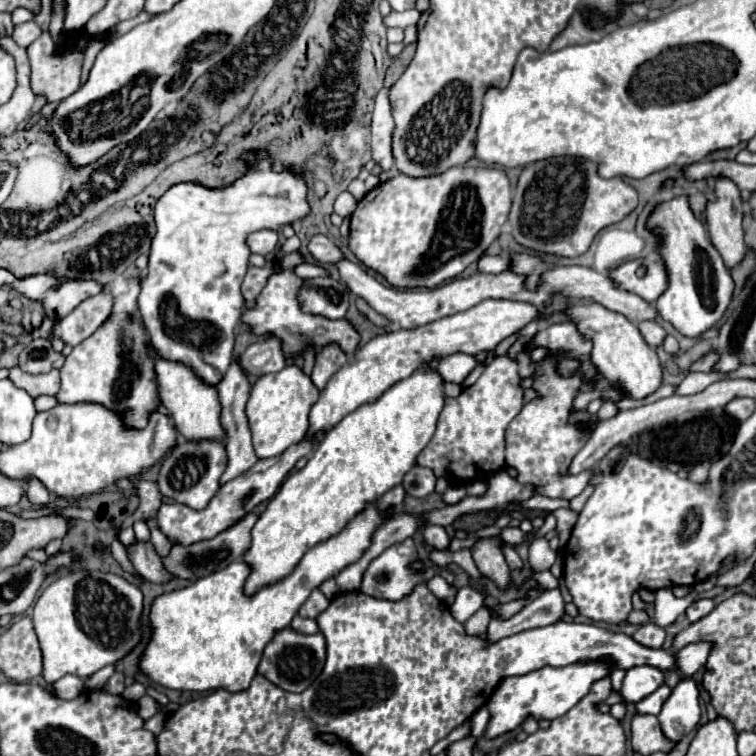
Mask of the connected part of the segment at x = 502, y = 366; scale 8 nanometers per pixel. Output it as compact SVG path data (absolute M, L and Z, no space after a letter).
M506 355L494 357L472 387L464 389L456 399L446 399L438 429L418 455L418 465L430 467L436 477L452 475L464 483L488 479L492 473L504 469L504 431L522 405L518 363Z

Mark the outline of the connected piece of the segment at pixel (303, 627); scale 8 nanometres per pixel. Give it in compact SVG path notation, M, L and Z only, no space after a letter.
M298 615L292 619L290 627L292 627L294 631L306 633L306 635L312 635L312 633L318 633L318 631L320 631L320 629L318 629L318 623L316 623L314 619L304 619L304 617L298 617Z

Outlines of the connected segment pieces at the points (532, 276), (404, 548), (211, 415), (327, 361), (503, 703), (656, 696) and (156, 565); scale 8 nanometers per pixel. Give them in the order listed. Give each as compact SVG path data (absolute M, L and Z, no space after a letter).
M516 253L512 255L512 271L520 275L528 275L526 287L536 289L536 283L540 281L540 273L544 273L548 265L538 257L538 255L526 255L526 253Z
M406 539L404 543L398 543L398 545L392 545L390 549L386 549L380 557L376 557L366 573L364 573L364 579L362 579L362 587L360 591L370 595L370 597L376 597L376 599L388 599L388 601L400 601L402 597L410 595L414 591L416 585L420 583L426 583L432 579L434 575L434 569L428 565L426 567L426 573L414 573L414 569L410 569L410 565L414 561L418 561L418 551L416 551L416 545L412 539Z
M154 353L154 357L156 357L156 375L158 375L158 385L160 385L160 397L162 397L162 403L164 403L164 407L166 407L166 409L168 409L168 413L172 415L172 419L174 419L174 425L176 425L178 433L180 433L182 437L186 437L188 441L194 441L194 439L224 439L224 437L226 437L226 433L224 433L224 429L222 429L222 425L220 425L220 403L218 403L218 393L216 393L216 387L210 387L210 385L202 383L202 381L200 381L200 379L194 375L194 371L192 371L190 367L182 365L182 363L166 361L166 359L158 357L156 353Z
M330 343L330 345L322 347L320 353L316 355L316 363L310 373L312 383L318 389L324 389L328 379L332 377L332 373L336 373L344 363L346 363L346 353L340 349L338 343Z
M602 659L602 661L580 661L558 669L542 667L528 675L506 677L506 681L500 681L498 689L494 689L490 701L486 703L492 715L486 729L486 737L492 739L506 731L516 729L528 715L534 715L534 719L556 719L564 715L590 691L594 681L608 677L612 671L614 671L614 663Z
M668 685L658 687L652 695L644 697L642 701L636 703L636 713L640 713L640 715L658 715L662 703L668 699L670 693L672 693L672 689Z
M134 543L132 547L128 547L128 557L146 581L168 583L172 579L166 577L166 573L162 573L162 559L156 555L152 543Z

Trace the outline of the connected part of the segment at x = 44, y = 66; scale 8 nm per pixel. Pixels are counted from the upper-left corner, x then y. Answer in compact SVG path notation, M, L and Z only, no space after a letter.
M42 33L30 47L28 47L28 59L32 67L30 85L36 95L46 95L48 109L58 105L62 99L70 97L70 93L76 93L80 87L80 69L84 55L74 47L74 37L66 35L66 43L62 47L56 47L48 33Z

